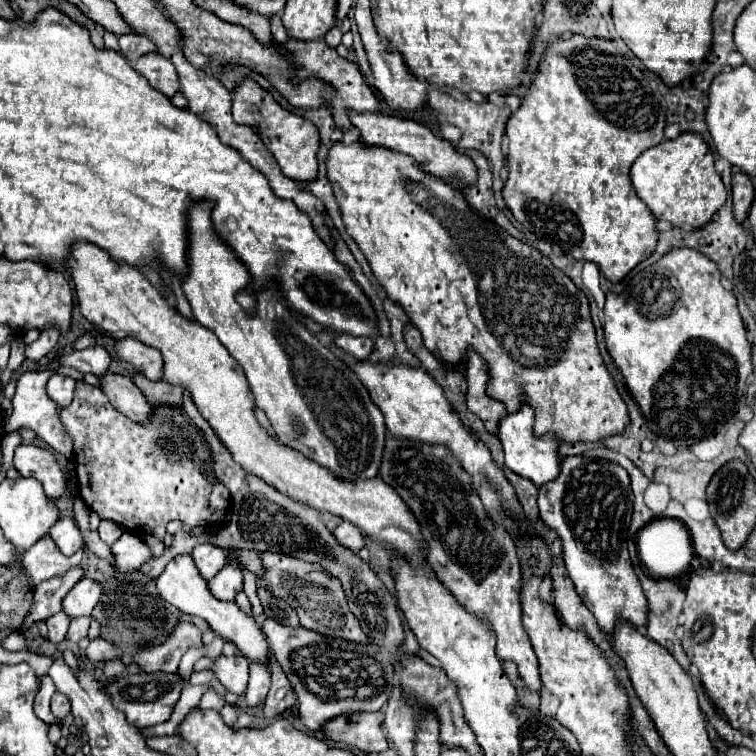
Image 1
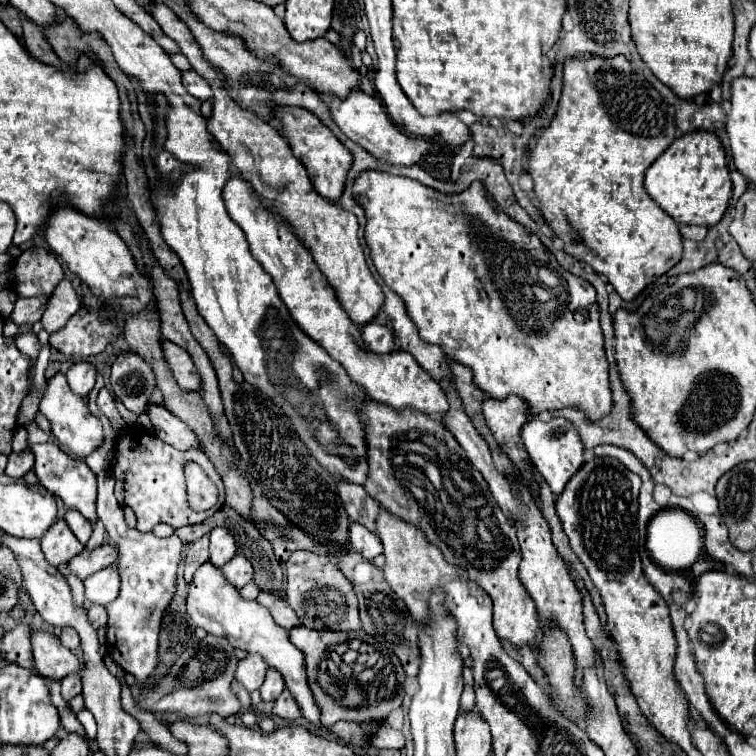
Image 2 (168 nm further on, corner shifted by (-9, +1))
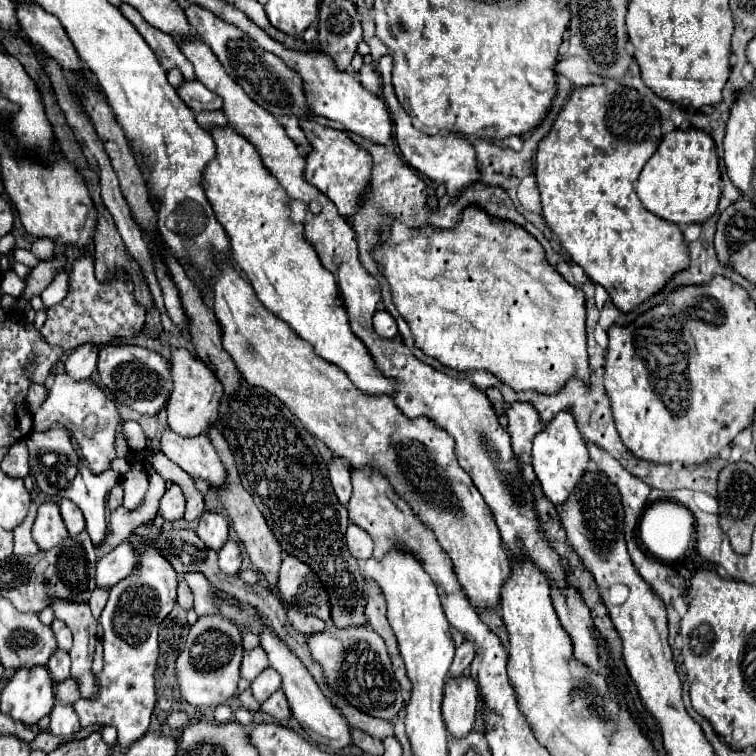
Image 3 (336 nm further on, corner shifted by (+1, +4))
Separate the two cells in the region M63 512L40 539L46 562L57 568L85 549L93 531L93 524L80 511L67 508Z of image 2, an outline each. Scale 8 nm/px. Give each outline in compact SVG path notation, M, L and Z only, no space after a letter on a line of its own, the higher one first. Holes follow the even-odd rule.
M67 508L63 512L66 512L66 514L62 513L61 516L66 520L67 527L70 527L70 530L74 533L75 539L86 546L86 542L89 541L88 539L90 539L93 531L93 524L82 516L80 511Z
M62 516L54 520L49 530L46 530L46 534L42 535L40 543L46 562L57 568L70 562L70 559L85 549L85 545L75 539L74 533L67 527L66 520Z

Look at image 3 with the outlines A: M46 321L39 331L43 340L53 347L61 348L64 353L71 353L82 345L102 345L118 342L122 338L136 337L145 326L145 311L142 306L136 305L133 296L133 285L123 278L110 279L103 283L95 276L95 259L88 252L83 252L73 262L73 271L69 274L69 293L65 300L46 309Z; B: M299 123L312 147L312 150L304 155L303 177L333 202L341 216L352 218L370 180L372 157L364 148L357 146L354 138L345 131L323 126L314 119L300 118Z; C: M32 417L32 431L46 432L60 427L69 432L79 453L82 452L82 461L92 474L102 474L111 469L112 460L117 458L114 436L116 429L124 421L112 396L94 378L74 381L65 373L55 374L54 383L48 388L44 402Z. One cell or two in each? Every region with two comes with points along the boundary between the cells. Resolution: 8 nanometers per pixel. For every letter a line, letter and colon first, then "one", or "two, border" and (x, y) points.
A: one
B: one
C: one

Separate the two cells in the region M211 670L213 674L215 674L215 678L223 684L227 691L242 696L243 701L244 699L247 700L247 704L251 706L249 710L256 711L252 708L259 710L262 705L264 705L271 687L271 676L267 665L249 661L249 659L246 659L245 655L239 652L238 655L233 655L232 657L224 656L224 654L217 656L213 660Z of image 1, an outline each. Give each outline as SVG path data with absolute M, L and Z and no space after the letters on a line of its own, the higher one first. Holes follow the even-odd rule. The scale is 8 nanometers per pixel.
M239 652L232 657L224 656L224 654L217 656L213 660L211 670L227 691L243 697L248 685L249 666L249 659Z
M250 661L248 685L242 697L242 700L243 701L244 699L247 700L247 704L251 706L249 710L256 711L253 710L252 708L257 708L257 710L261 709L262 705L264 705L267 694L269 693L270 687L271 687L271 676L269 670L267 669L267 665Z

